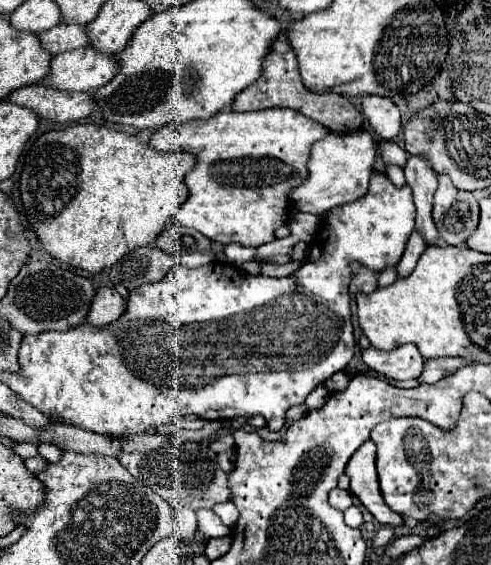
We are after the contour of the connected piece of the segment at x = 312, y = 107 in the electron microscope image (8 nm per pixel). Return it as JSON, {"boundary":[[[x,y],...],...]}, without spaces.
{"boundary":[[[270,51],[266,61],[264,61],[262,77],[256,83],[252,83],[250,87],[246,87],[232,103],[234,111],[260,111],[260,109],[268,109],[268,107],[290,107],[290,109],[302,111],[306,117],[326,125],[334,133],[358,131],[362,127],[362,121],[364,121],[364,117],[356,111],[356,107],[346,97],[332,93],[332,91],[314,93],[314,91],[306,89],[302,79],[300,79],[296,55],[292,51],[290,53]]]}

